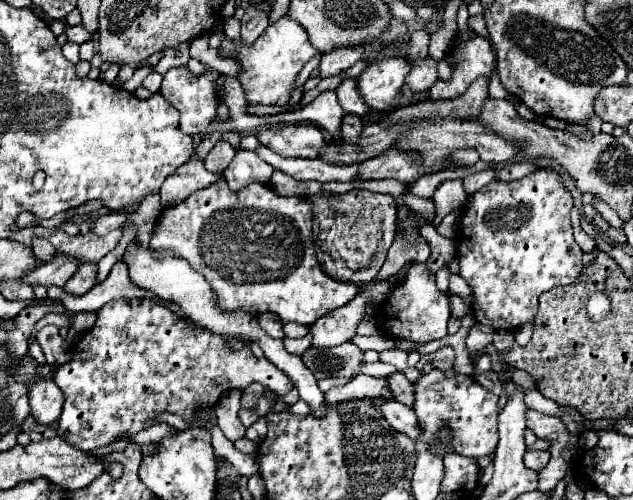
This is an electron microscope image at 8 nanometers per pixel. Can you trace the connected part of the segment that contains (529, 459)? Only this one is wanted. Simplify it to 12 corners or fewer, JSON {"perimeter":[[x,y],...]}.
{"perimeter":[[527,451],[523,463],[539,473],[549,463],[547,451]]}

